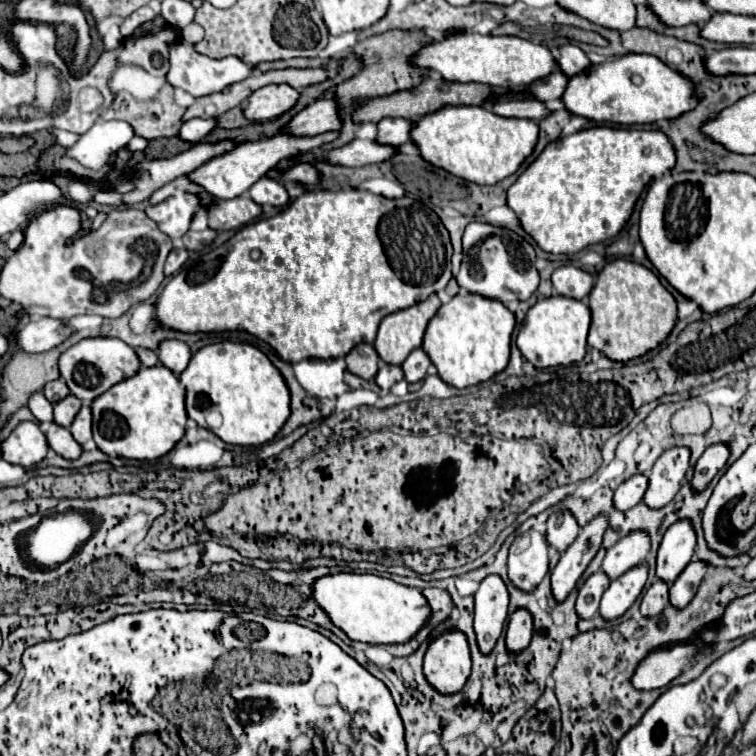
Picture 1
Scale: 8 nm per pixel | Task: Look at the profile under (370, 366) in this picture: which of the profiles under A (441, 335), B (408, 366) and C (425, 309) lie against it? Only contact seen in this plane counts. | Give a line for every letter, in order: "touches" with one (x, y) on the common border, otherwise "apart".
A: apart
B: apart
C: touches (376, 353)

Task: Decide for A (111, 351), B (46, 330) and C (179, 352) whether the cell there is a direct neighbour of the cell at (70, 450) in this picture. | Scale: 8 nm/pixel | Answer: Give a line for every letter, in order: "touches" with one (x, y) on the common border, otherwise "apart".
A: apart
B: apart
C: apart

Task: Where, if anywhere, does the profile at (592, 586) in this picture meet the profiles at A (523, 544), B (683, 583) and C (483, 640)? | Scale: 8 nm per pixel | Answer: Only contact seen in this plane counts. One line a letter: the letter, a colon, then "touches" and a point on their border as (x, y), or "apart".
A: apart
B: apart
C: apart

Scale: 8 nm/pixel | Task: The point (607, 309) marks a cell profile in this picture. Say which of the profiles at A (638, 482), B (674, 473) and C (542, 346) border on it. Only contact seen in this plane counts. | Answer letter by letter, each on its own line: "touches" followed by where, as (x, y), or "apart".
A: apart
B: apart
C: touches (589, 325)

